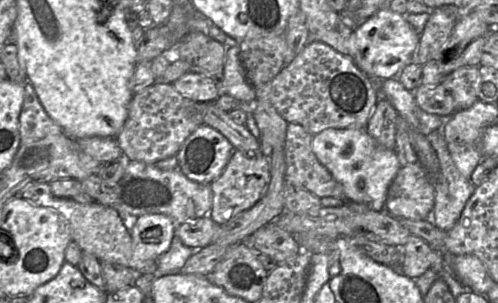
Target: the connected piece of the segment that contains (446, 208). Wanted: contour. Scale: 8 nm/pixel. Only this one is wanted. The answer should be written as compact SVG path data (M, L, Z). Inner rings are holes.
M441 129L432 131L427 138L438 155L440 172L432 176L435 205L426 219L443 231L448 231L459 220L476 187L458 171Z

